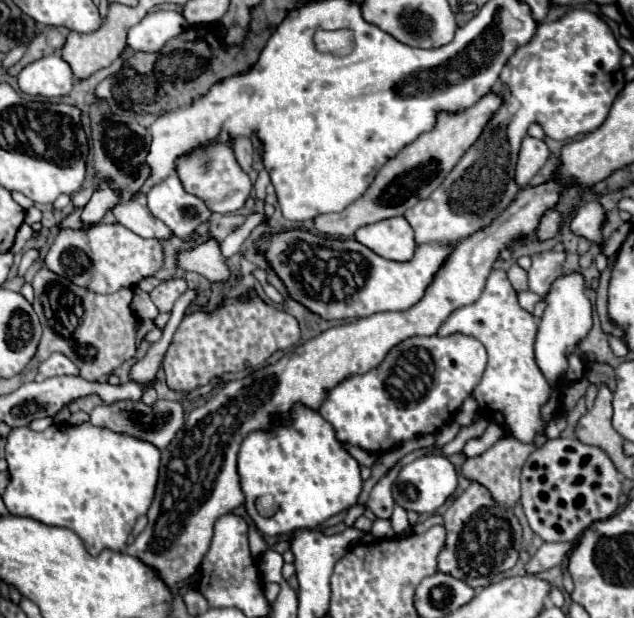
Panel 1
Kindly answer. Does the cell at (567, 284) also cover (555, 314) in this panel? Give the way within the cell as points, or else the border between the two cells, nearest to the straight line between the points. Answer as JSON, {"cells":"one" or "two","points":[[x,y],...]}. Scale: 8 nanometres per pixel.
{"cells":"one","points":[[558,299]]}

